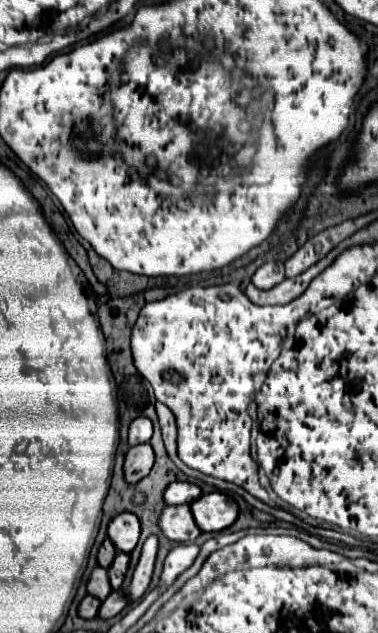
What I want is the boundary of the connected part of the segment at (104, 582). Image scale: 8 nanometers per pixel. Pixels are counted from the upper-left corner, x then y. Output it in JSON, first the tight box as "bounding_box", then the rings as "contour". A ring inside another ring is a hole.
{"bounding_box":[86,566,112,600],"contour":[[[96,566],[96,568],[92,570],[92,574],[90,574],[90,580],[88,580],[88,584],[86,584],[86,590],[88,590],[88,594],[92,594],[94,598],[104,600],[104,598],[112,592],[110,582],[108,582],[108,572],[106,572],[104,568]]]}

